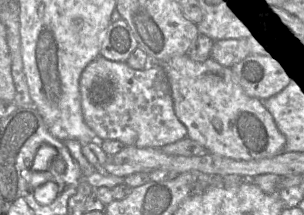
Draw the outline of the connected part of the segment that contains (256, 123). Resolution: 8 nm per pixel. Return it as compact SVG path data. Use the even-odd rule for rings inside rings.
M188 55L176 56L167 60L166 62L152 62L152 63L162 63L162 66L165 69L171 89L174 111L179 121L187 128L187 137L196 141L200 145L204 146L207 152L235 160L249 161L249 160L258 160L263 158L271 158L284 151L286 138L278 130L272 115L265 108L261 100L246 95L241 85L237 81L237 77L233 74L231 68L220 65L211 57L204 62L196 62L191 60Z

